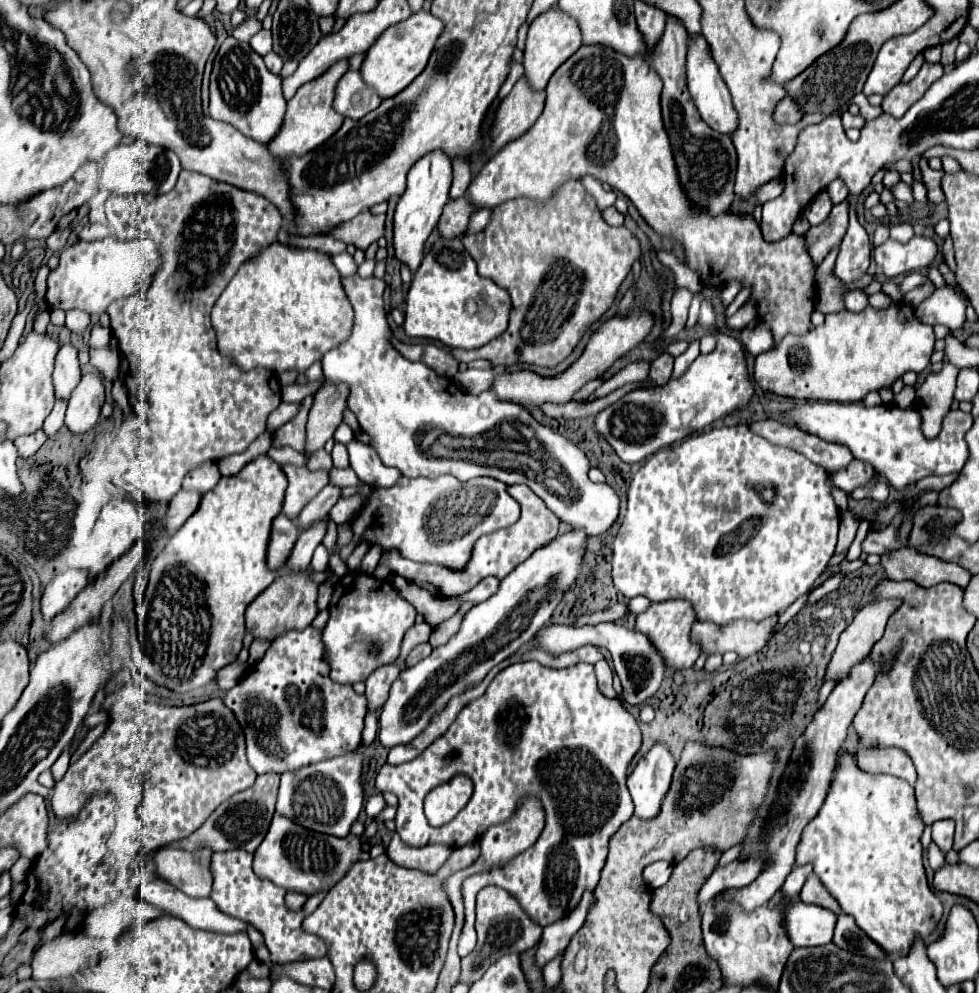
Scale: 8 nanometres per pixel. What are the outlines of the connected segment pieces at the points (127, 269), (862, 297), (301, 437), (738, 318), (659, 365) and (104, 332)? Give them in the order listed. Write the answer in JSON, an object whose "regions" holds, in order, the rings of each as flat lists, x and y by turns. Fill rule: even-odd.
{"regions":[[[103,238,95,242,77,242,65,248,59,256,59,266,49,272,47,278,47,302,49,308,79,308,87,314,105,314,107,306,117,300,135,294,151,284,151,278,159,266,159,254,153,242,141,240,115,240]],[[851,290,845,296,845,306,851,312,861,312,861,310,865,310,869,306,869,296,865,294,865,290]],[[307,396,303,400,303,406,301,406,299,414,293,420,289,420,287,424,283,424,275,432,275,440,273,440,275,446,291,446,297,452,303,452,303,446,305,446,305,422,307,422,307,412,311,408,311,402,313,402,313,396]],[[746,302,733,316,727,320,728,326,732,330,739,330,747,326,756,317,754,302]],[[661,354,659,358,653,360,649,378,651,378,655,384,665,384,665,382,669,380,671,370,673,370,673,356,671,356,671,354]],[[99,322,91,328,91,338,89,338,89,346,95,346,95,348,107,348,107,342,113,338,113,332,111,328,105,328,101,326]]]}

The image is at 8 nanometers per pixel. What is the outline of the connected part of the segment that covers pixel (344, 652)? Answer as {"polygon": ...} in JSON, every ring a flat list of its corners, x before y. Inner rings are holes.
{"polygon":[[353,570,347,572,339,582,333,586,333,596,329,602,329,622,323,630,323,644,325,644,325,660,331,666,331,680,339,684,355,684,355,682,365,682,371,672,381,668,383,664,395,662,399,656,401,640,403,634,415,624,417,610,413,608,411,602,407,602,397,588,391,586,391,580,379,580,373,574]]}

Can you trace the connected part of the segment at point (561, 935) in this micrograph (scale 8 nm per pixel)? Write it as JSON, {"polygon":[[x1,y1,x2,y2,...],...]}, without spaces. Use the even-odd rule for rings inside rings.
{"polygon":[[593,892,583,894,579,906,567,918,557,920,543,928,543,936,535,952,535,966,543,968,547,962,551,962,555,956,559,956,567,948,573,934,583,926,591,902,593,902]]}

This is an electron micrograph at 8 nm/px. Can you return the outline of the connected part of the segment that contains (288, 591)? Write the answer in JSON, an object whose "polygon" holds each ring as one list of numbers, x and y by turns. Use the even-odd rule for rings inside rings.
{"polygon":[[309,572,303,574,285,574,277,578,269,588,265,588,247,608,245,612,245,626,253,638,273,642,279,636,287,634,289,630,303,630,307,628,313,618,317,616,317,584,309,580]]}

